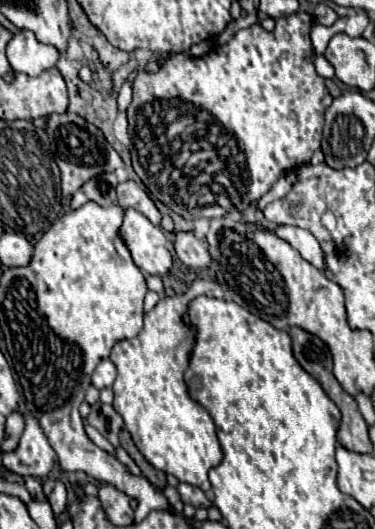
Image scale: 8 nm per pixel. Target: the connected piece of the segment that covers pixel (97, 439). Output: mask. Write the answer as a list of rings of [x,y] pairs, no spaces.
[[[85,420],[85,432],[87,432],[87,436],[99,446],[99,448],[103,448],[105,452],[109,452],[109,454],[115,454],[115,448],[95,430],[95,428],[91,428],[91,424],[87,424],[87,420]]]

